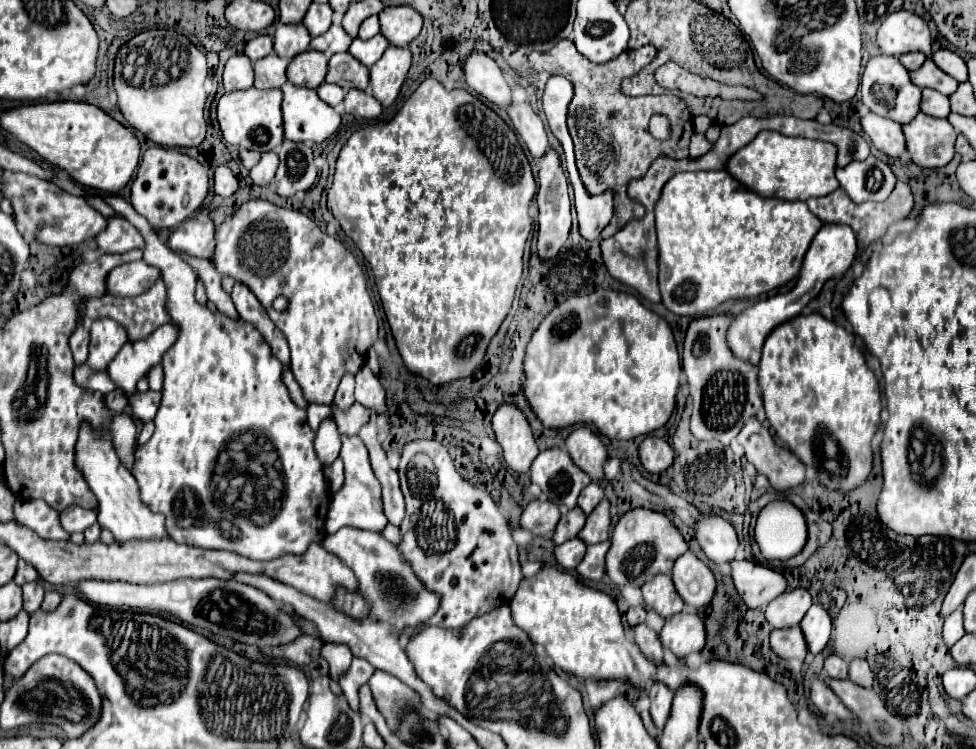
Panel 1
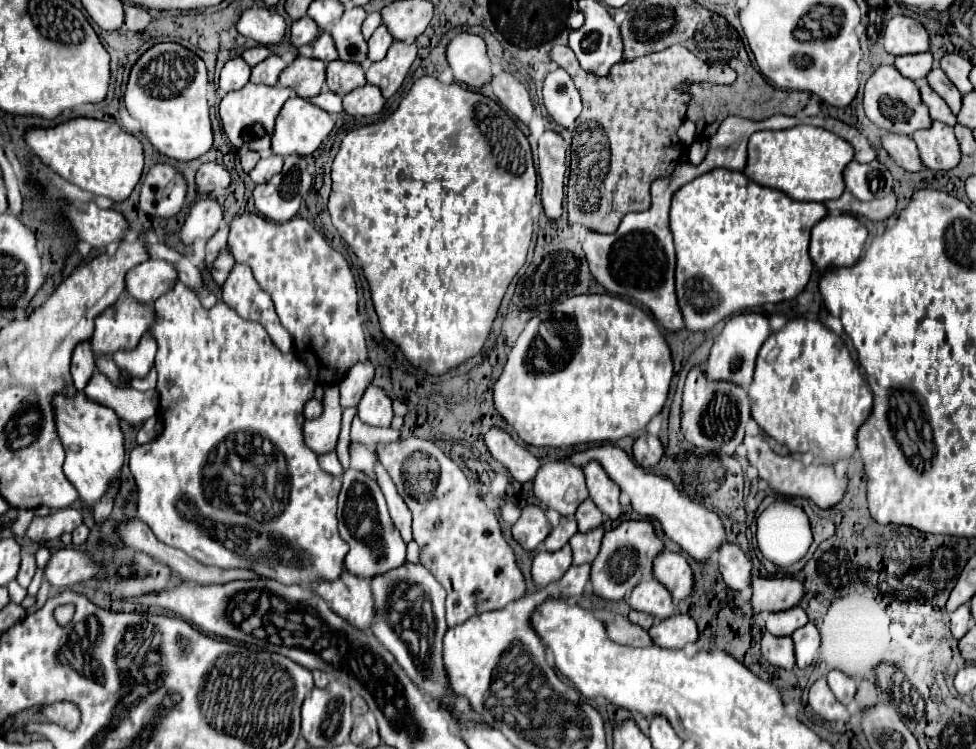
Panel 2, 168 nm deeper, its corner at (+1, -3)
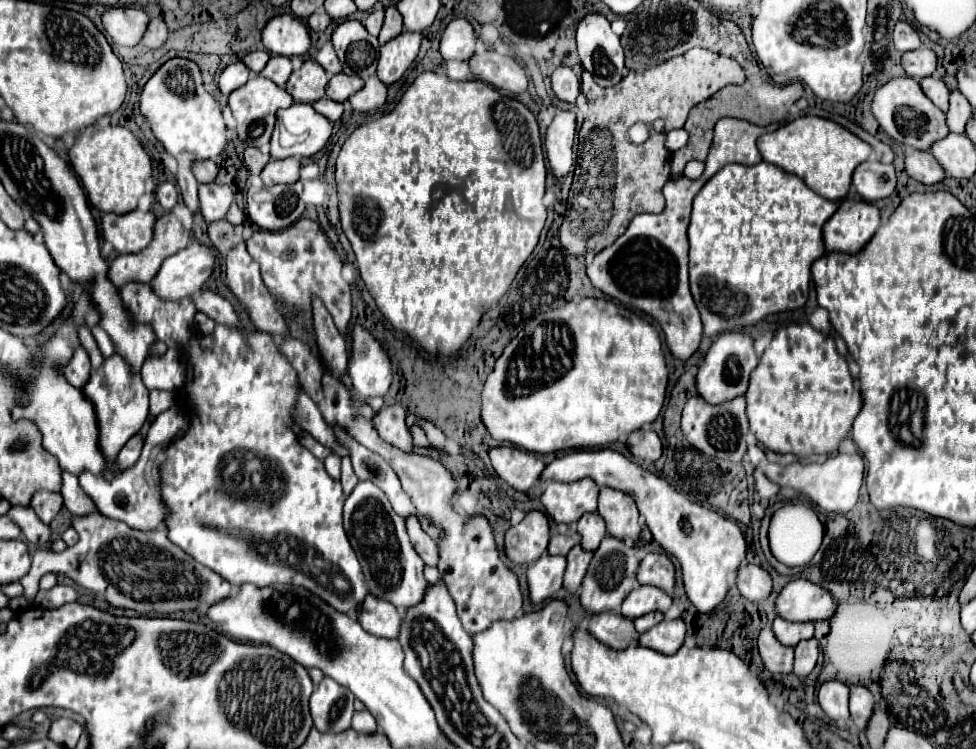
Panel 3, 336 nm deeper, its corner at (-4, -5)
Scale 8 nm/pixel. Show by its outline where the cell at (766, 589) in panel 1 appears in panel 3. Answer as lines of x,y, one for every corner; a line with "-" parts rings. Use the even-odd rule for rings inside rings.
806,579
790,581
776,599
776,609
786,621
828,621
836,613
836,599
830,591

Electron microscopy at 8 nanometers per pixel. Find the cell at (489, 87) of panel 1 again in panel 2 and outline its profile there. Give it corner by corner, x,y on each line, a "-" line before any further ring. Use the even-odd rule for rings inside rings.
457,35
447,47
447,61
453,69
455,81
465,83
471,89
481,89
493,79
491,61
487,57
487,45
477,35

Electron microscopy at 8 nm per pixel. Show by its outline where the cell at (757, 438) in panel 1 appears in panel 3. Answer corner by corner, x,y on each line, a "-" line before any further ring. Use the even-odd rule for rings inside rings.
750,445
748,457
750,457
750,463
754,467
762,469
770,481
774,481
776,485
782,485
782,487
800,489
802,493
806,493
816,505
820,505
828,513
848,513
858,501
862,479
864,479
864,463
862,463
862,457
856,453
854,455
838,453
836,457
826,459
822,465
820,463
778,465
778,463
770,463
758,445

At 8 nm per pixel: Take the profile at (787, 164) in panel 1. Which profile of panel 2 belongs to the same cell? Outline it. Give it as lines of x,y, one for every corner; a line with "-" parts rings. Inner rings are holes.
799,125
785,131
757,131
749,139
749,159
743,173
763,185
783,191
795,201
831,201
841,197
843,169
853,159
853,147
845,139
817,127

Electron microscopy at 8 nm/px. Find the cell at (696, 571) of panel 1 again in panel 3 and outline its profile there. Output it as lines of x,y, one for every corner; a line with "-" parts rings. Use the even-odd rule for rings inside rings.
648,553
636,571
636,579
640,585
652,585
664,589
666,593
674,591
674,565
662,553

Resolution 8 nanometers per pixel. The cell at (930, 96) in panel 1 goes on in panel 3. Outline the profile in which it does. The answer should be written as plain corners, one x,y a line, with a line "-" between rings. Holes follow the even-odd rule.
934,75
924,77
924,79
920,79
920,87
934,105
938,105
942,111
948,111
950,89
946,87
946,83
940,77
934,77

